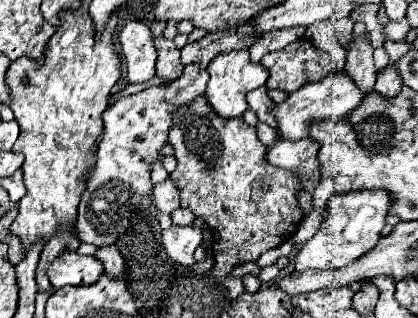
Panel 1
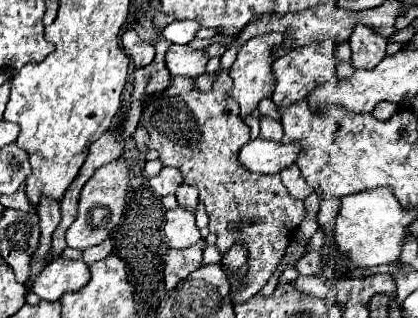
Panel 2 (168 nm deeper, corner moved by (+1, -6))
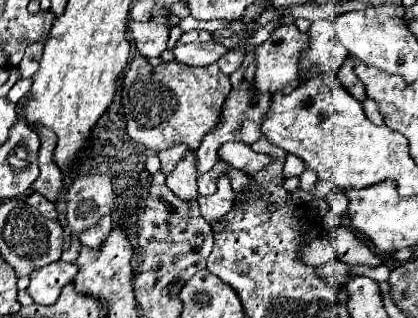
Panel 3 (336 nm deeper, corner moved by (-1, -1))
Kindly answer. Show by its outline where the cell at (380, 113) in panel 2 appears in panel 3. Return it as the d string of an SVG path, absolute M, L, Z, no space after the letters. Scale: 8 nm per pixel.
M366 99L362 105L364 105L366 117L368 117L372 123L376 123L376 125L382 125L382 123L384 123L384 119L382 119L382 115L380 115L380 111L378 111L378 105L376 105L372 99Z

